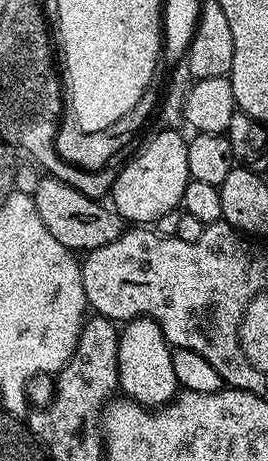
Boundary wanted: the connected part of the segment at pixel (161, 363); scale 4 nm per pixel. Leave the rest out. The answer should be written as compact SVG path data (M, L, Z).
M139 316L136 320L127 321L119 329L118 342L118 385L125 397L138 402L143 408L161 408L170 403L178 391L174 378L173 347L162 334L156 320L148 316Z

